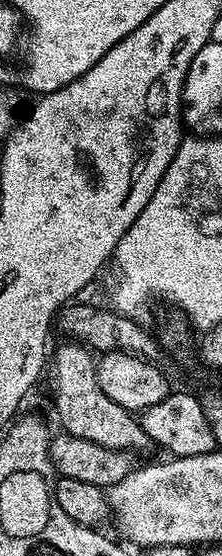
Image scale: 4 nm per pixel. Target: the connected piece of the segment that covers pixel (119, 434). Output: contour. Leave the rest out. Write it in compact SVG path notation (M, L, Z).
M69 342L73 344L61 344L57 353L51 356L51 372L53 368L53 404L57 407L57 416L61 419L60 427L71 433L75 438L87 438L87 442L99 442L99 446L111 446L112 448L124 448L126 450L138 450L137 448L150 447L151 441L141 429L141 421L128 408L119 406L119 402L111 402L107 394L99 386L97 377L97 360L94 353L84 343Z

